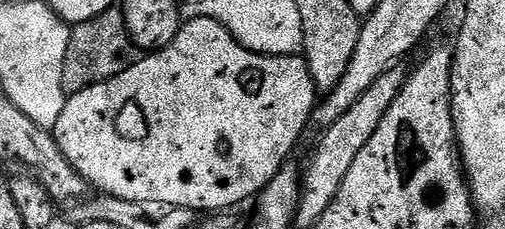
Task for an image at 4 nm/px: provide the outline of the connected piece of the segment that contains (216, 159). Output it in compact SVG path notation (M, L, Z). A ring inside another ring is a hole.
M199 17L198 19L191 19L182 22L179 33L175 37L175 41L171 41L171 45L167 45L162 51L154 51L152 53L146 54L144 57L138 58L132 65L126 69L123 73L119 73L119 77L115 77L111 81L103 81L99 85L94 87L88 87L83 89L79 93L68 96L65 101L65 108L63 113L59 113L59 121L53 128L51 128L55 141L59 145L59 149L63 149L63 157L67 157L67 161L71 161L71 165L75 165L75 169L79 174L85 178L86 184L94 192L110 195L111 197L119 197L123 201L163 201L166 205L171 205L172 207L186 207L192 211L198 213L204 213L204 211L209 211L205 213L225 213L228 207L237 207L240 203L245 203L252 200L254 197L261 194L261 190L265 188L272 179L274 179L278 173L281 171L282 167L286 166L289 154L293 151L293 146L301 139L301 134L305 131L305 126L310 126L313 109L317 106L319 102L319 92L316 85L313 83L313 78L309 72L309 66L304 61L304 58L300 54L296 55L260 55L254 51L248 51L243 45L239 45L235 41L235 37L231 37L231 33L223 25L219 25L219 21L211 21L207 17Z

